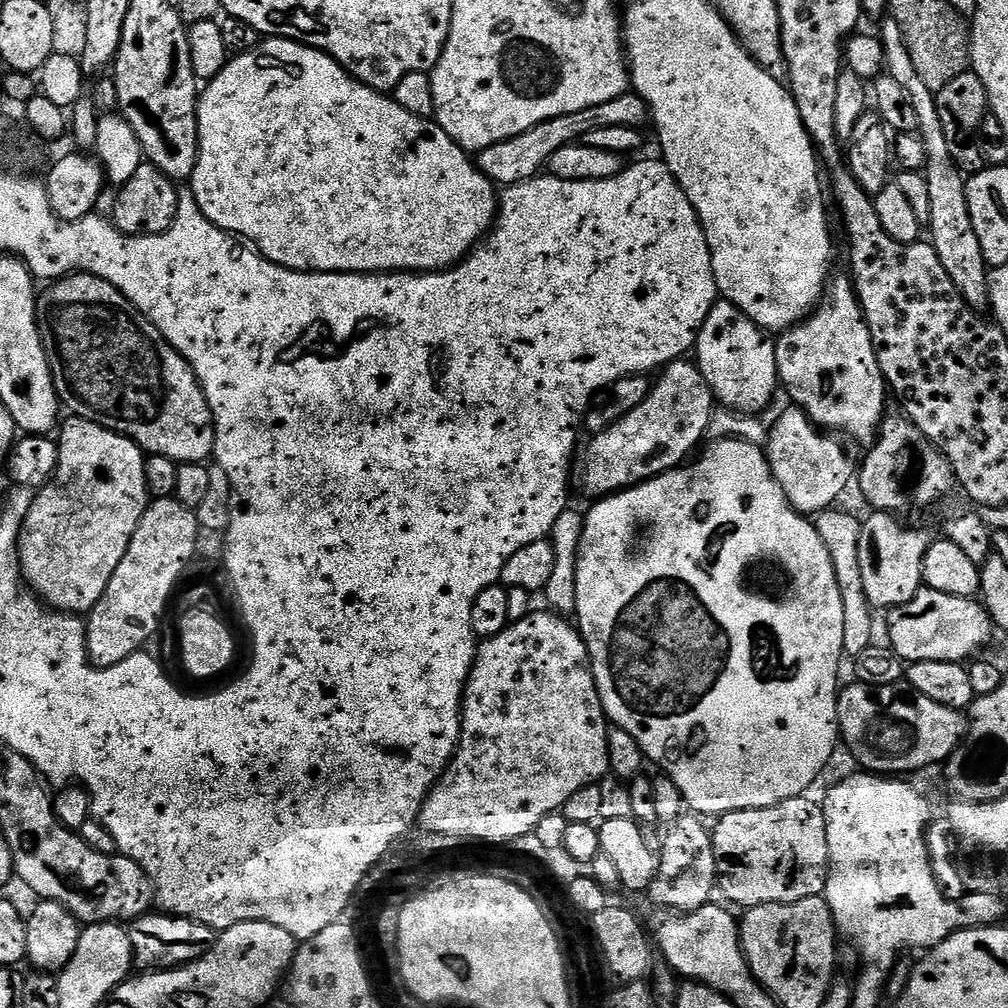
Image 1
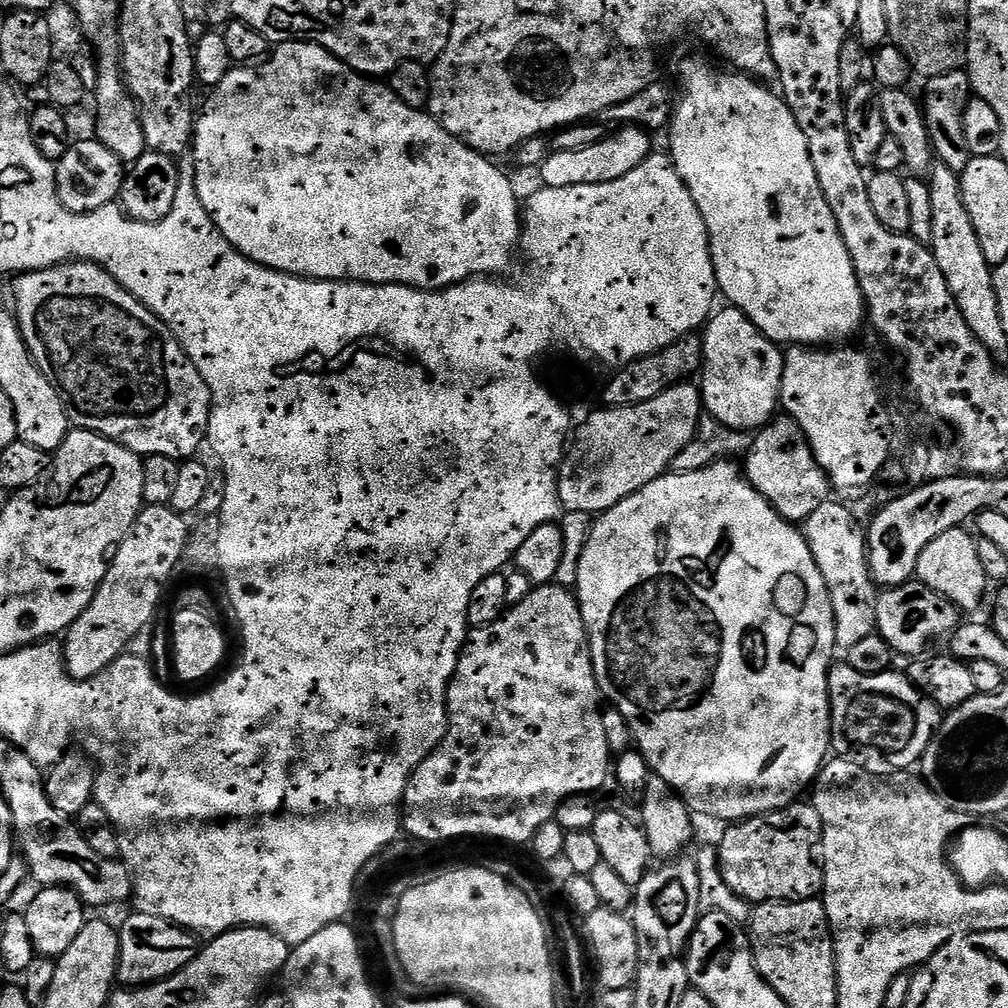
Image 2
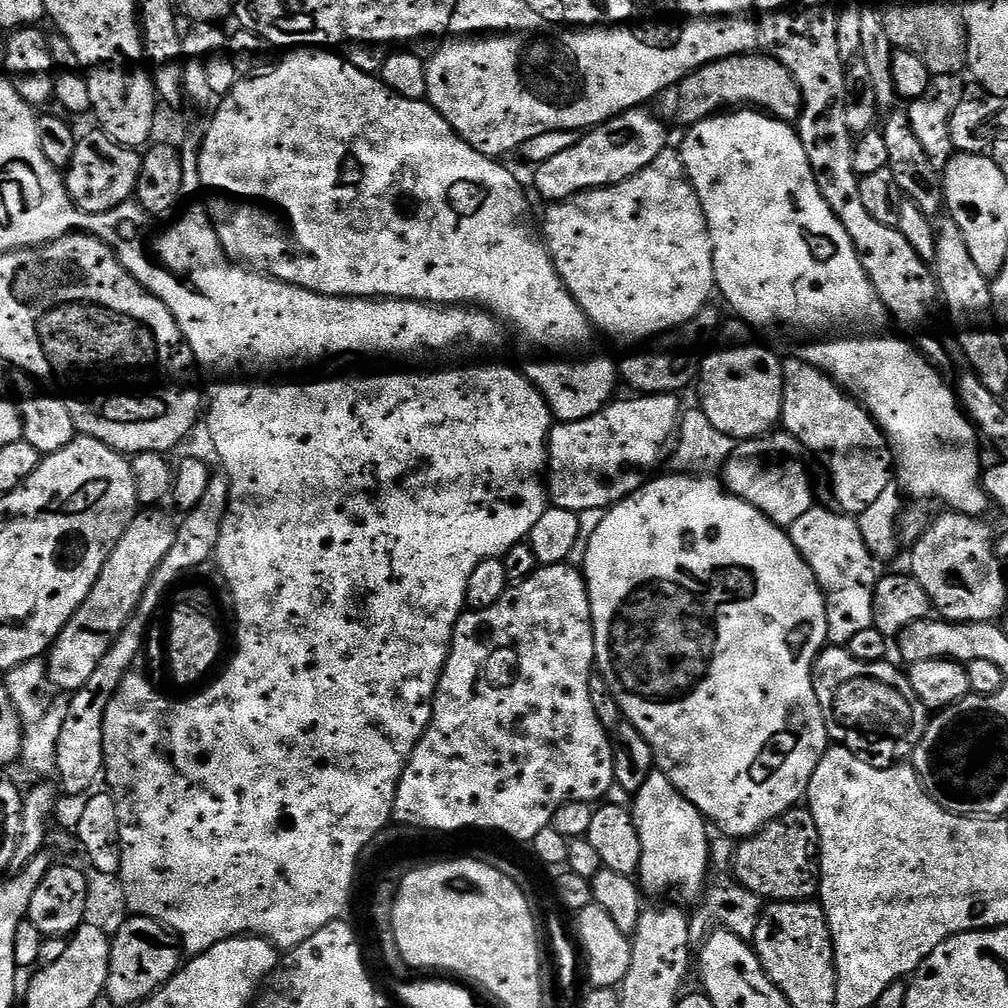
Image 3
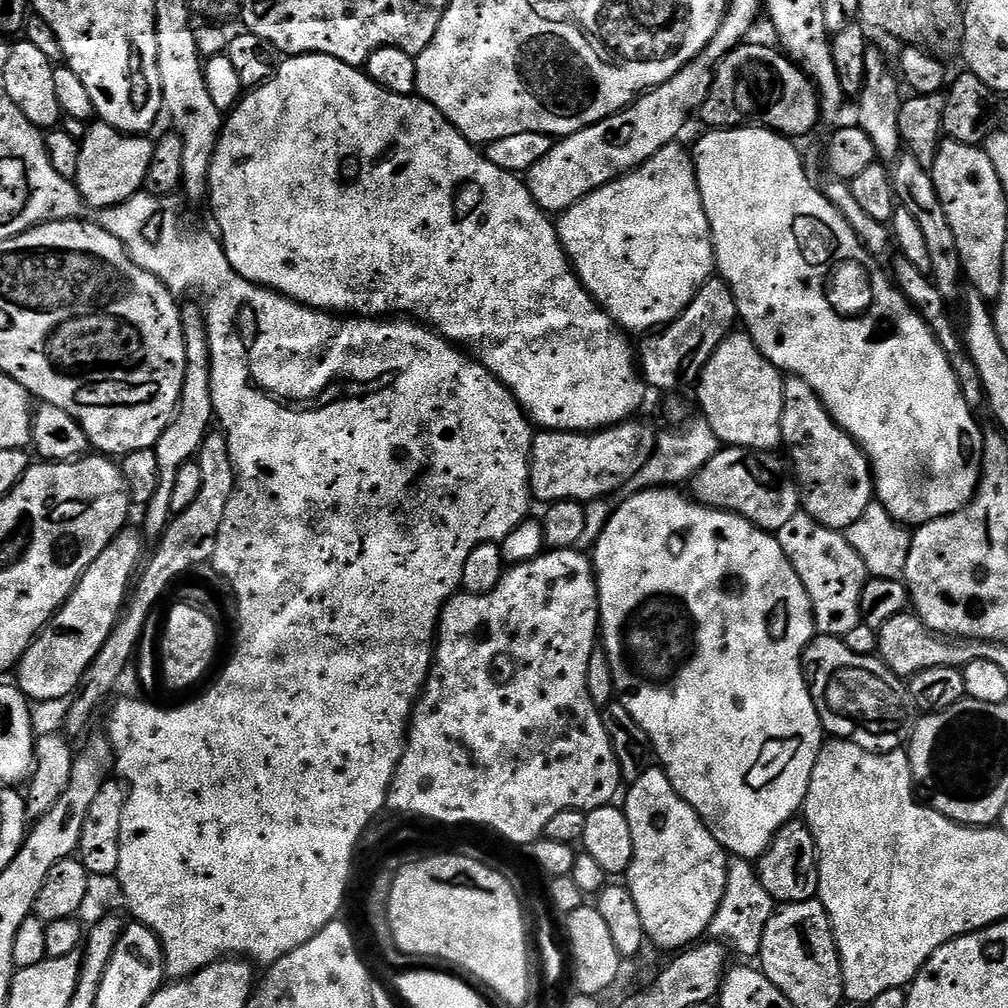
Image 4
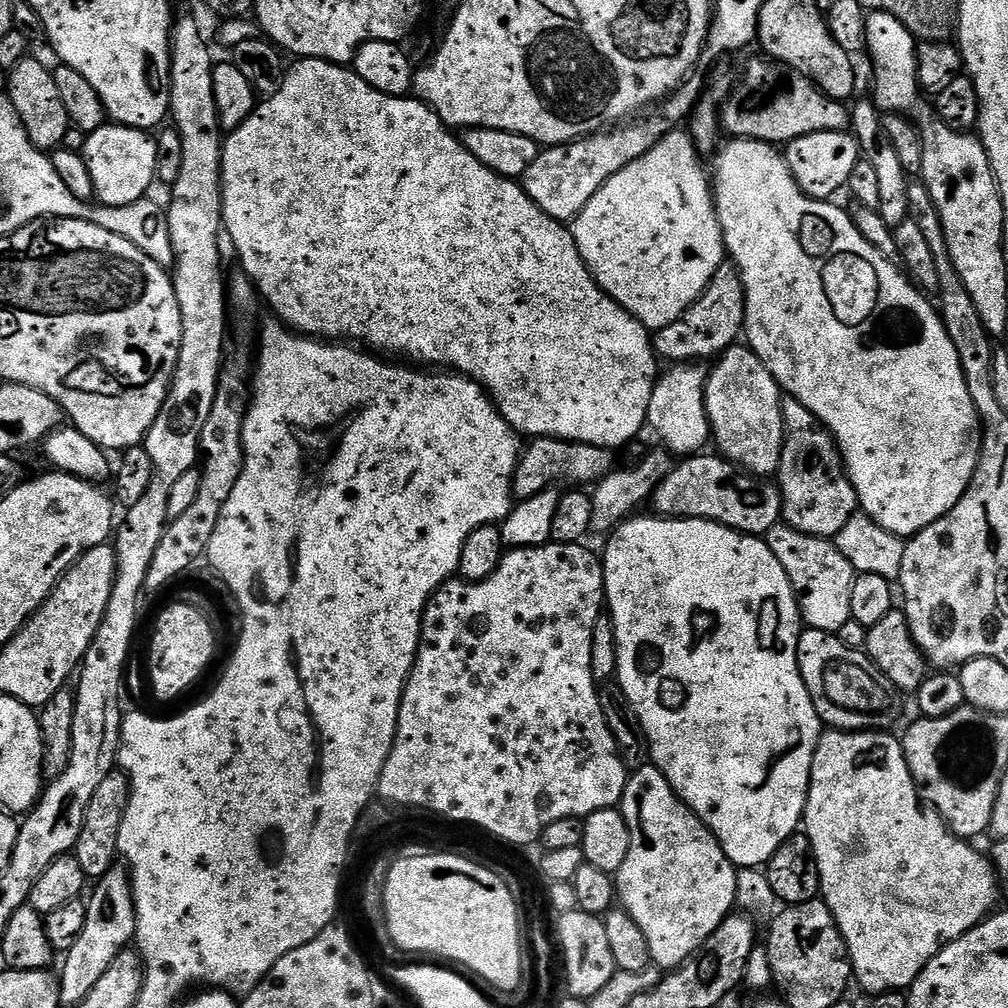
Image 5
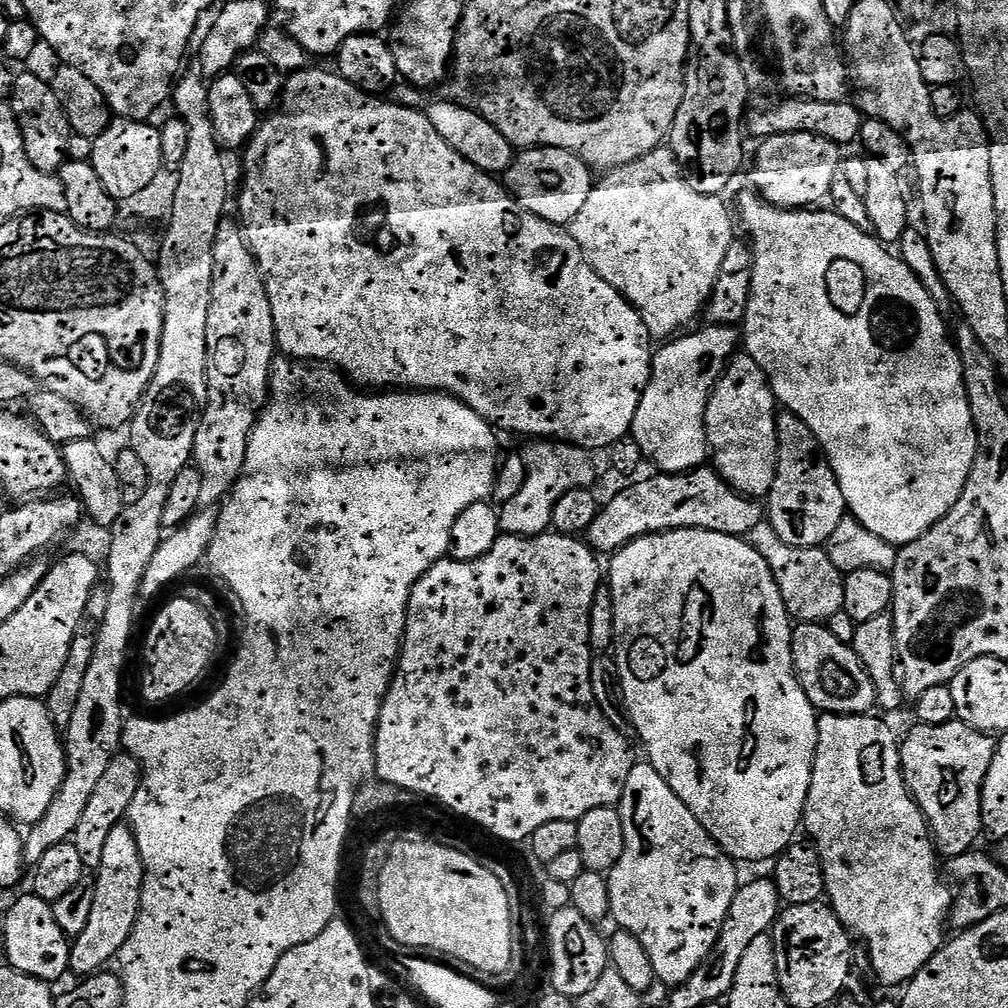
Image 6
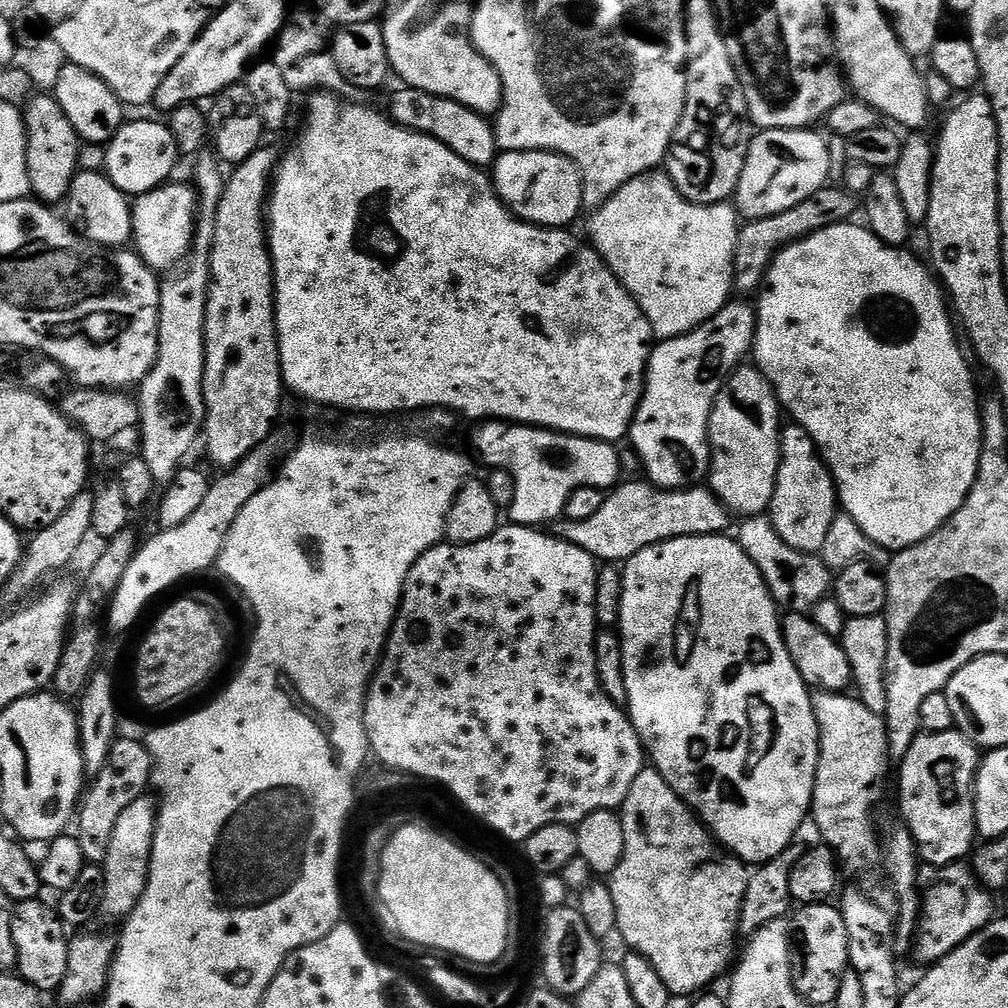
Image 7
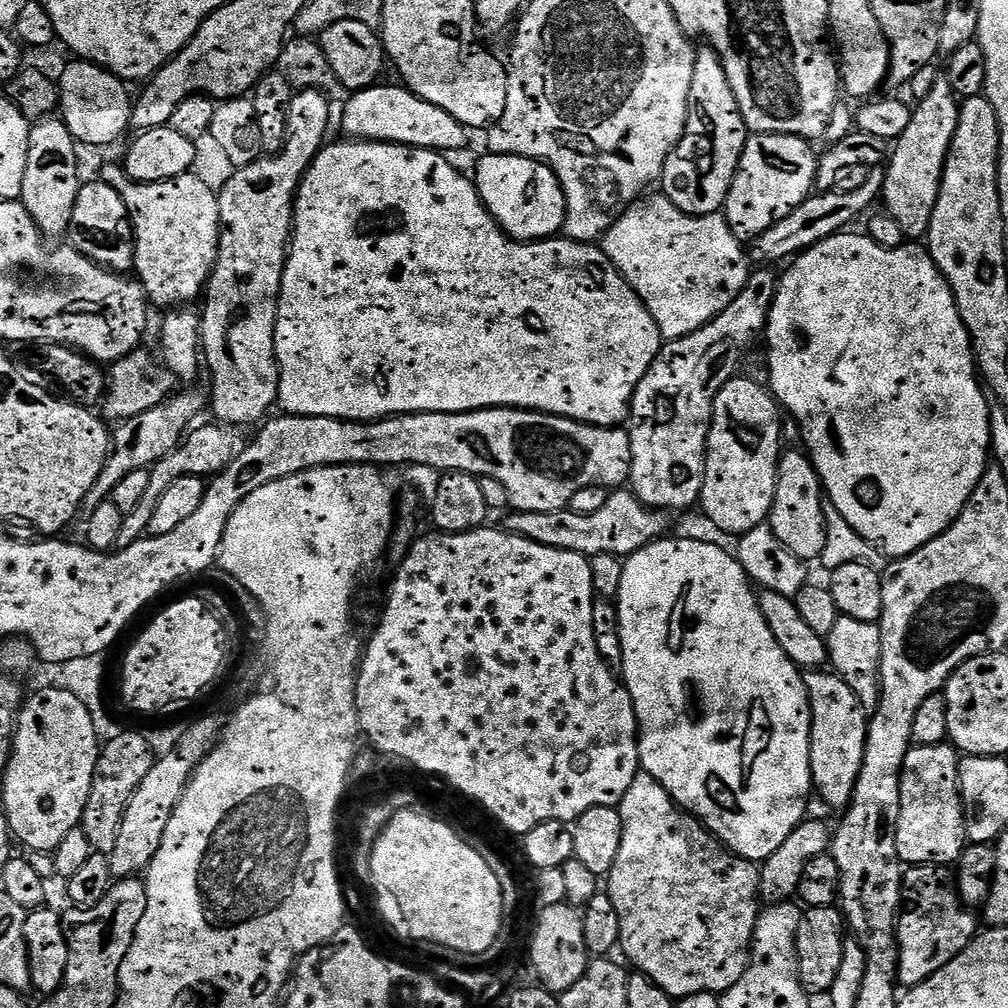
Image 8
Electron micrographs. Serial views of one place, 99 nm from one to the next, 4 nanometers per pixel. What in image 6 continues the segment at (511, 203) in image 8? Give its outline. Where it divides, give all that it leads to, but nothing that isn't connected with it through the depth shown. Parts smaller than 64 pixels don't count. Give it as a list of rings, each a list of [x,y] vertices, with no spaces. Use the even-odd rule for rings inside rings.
[[[529,148],[521,151],[508,167],[506,187],[530,214],[538,214],[538,218],[551,224],[568,226],[578,210],[586,206],[586,198],[590,198],[594,187],[592,176],[593,169],[572,152],[561,148]]]

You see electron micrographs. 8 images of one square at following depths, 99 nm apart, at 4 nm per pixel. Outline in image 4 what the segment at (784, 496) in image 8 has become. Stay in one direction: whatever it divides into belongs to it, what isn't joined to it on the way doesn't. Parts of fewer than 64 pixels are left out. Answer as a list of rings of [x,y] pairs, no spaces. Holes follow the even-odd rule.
[[[788,376],[784,381],[780,439],[783,447],[788,447],[786,456],[790,461],[791,471],[802,485],[803,511],[827,528],[847,530],[854,526],[854,522],[858,522],[858,518],[862,518],[862,514],[874,502],[872,463],[869,462],[868,455],[857,446],[855,438],[846,430],[842,430],[842,426],[838,426],[838,422],[828,413],[818,394],[814,394],[814,390],[810,390],[810,386],[806,386],[806,382],[802,382],[802,378],[797,376]]]

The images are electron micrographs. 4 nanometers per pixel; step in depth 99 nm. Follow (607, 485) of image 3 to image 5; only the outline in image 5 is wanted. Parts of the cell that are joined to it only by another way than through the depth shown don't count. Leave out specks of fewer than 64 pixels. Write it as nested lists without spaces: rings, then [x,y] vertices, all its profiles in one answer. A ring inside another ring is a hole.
[[[536,438],[523,449],[520,461],[514,470],[512,495],[517,501],[529,500],[556,486],[559,480],[573,480],[573,485],[588,486],[600,481],[613,471],[613,453],[607,448],[595,448],[592,444],[574,444],[567,440]]]

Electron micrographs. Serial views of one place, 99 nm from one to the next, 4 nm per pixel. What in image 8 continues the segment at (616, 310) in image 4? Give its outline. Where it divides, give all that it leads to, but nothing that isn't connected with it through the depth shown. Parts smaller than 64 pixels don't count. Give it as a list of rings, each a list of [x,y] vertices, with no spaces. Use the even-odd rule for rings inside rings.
[[[663,194],[649,195],[627,208],[602,237],[604,253],[610,262],[626,278],[626,282],[638,294],[638,298],[650,310],[665,341],[677,340],[694,334],[702,326],[715,320],[716,315],[746,286],[750,275],[750,256],[745,245],[737,240],[723,215],[688,216]]]

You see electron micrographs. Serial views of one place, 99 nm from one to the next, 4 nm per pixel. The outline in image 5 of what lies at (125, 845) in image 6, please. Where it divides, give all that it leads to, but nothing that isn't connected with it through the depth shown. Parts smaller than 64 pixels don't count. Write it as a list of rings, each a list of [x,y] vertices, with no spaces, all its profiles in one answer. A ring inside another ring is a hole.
[[[113,866],[106,875],[95,881],[96,889],[92,900],[87,901],[86,926],[78,934],[78,942],[67,949],[68,961],[64,964],[64,974],[59,975],[60,998],[65,1005],[79,1006],[98,986],[102,974],[110,970],[114,958],[133,943],[136,934],[136,903],[132,897],[132,881],[127,867]]]

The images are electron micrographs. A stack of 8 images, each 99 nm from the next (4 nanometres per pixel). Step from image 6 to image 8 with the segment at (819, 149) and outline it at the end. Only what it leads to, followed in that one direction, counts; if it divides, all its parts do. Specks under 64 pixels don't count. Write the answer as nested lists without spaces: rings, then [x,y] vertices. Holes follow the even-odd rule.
[[[758,132],[749,135],[746,146],[742,150],[742,158],[738,162],[738,170],[734,174],[734,182],[728,191],[728,197],[722,209],[725,222],[741,242],[755,241],[774,222],[782,222],[790,210],[798,207],[808,196],[813,195],[816,186],[817,153],[812,153],[813,145],[803,136],[787,136],[777,132]]]

